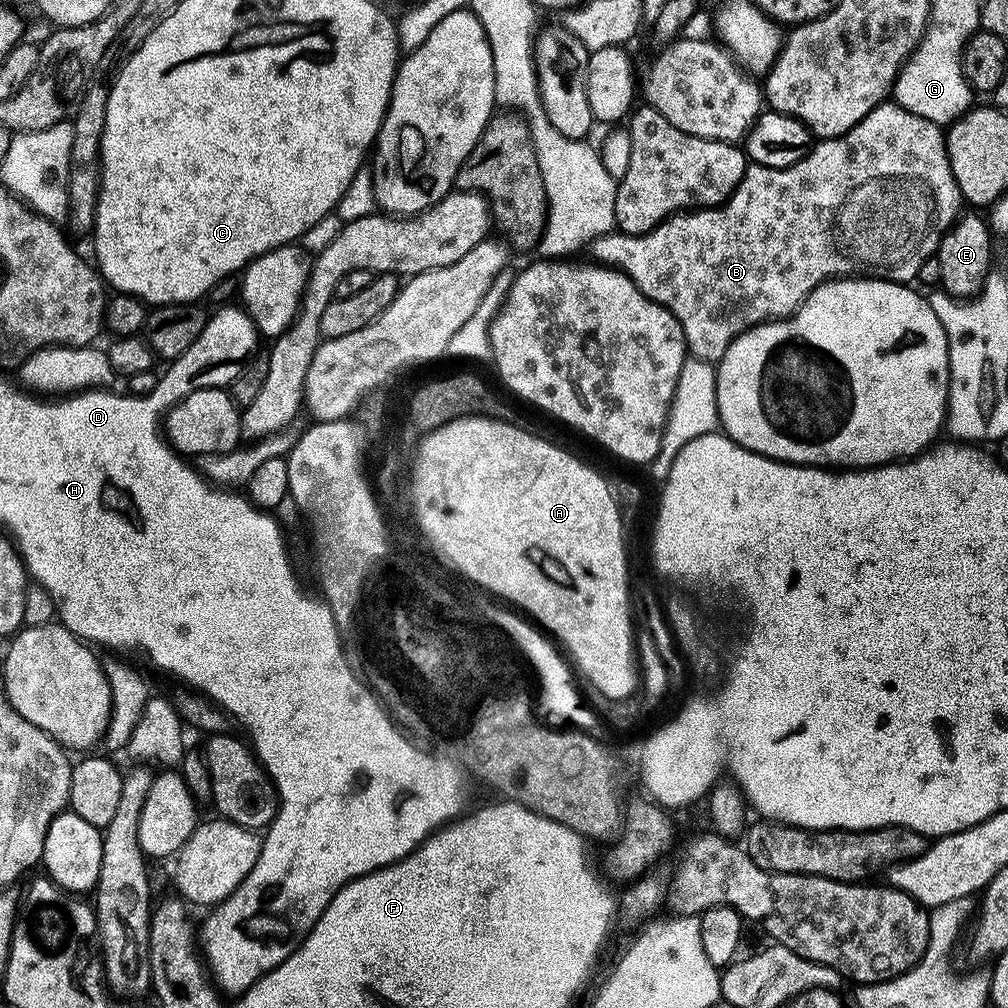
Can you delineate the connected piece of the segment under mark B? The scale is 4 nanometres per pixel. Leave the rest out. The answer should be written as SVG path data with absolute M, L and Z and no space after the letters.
M886 102L875 108L865 120L858 122L850 134L846 134L837 140L826 140L817 143L809 151L808 157L786 170L770 170L757 164L752 164L748 172L742 178L736 193L728 199L728 203L718 208L705 208L693 210L679 216L669 216L663 224L660 224L653 232L647 232L644 236L626 236L623 234L611 234L598 237L590 245L591 259L595 263L615 268L624 272L646 294L648 300L655 304L661 304L670 314L678 318L682 330L686 334L688 351L697 360L705 360L707 364L719 362L734 341L752 328L760 324L771 324L773 320L786 320L794 315L802 307L804 301L814 291L821 288L829 280L843 277L856 260L860 264L869 264L876 268L875 275L881 280L890 280L894 284L911 285L912 279L927 266L933 263L934 257L940 251L940 243L944 241L944 235L948 233L962 215L962 209L966 201L960 192L958 182L954 178L954 170L950 166L948 157L948 138L945 129L934 122L926 122L918 118L918 114L910 114L905 108L899 108L895 102Z

